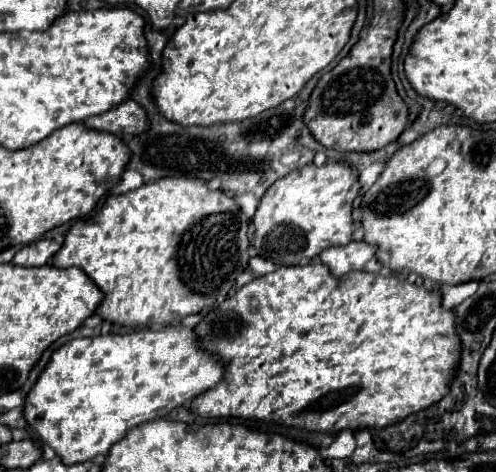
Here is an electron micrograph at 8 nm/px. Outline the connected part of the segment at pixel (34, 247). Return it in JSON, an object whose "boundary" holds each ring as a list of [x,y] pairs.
{"boundary":[[[36,240],[32,244],[28,244],[26,248],[22,248],[16,256],[14,256],[14,264],[18,266],[44,266],[52,260],[52,256],[62,248],[62,244],[54,242],[54,240]]]}

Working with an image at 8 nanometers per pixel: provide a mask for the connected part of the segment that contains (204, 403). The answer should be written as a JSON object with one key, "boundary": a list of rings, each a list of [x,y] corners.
{"boundary":[[[312,262],[308,266],[284,266],[272,274],[260,276],[254,282],[242,286],[232,298],[226,298],[222,304],[216,306],[214,312],[204,310],[204,320],[194,328],[202,338],[202,346],[226,362],[228,370],[218,382],[218,386],[206,390],[192,402],[192,410],[204,418],[222,418],[222,416],[238,416],[238,418],[254,418],[264,422],[276,422],[284,426],[296,426],[306,430],[320,430],[320,432],[334,432],[340,430],[362,430],[362,428],[386,428],[404,420],[406,416],[430,408],[434,402],[440,402],[450,392],[450,382],[454,380],[454,372],[460,364],[460,350],[462,342],[456,334],[456,320],[454,310],[446,310],[442,306],[442,292],[426,286],[410,284],[408,280],[396,276],[382,276],[370,272],[350,272],[346,276],[332,276],[330,270],[322,262]]]}

